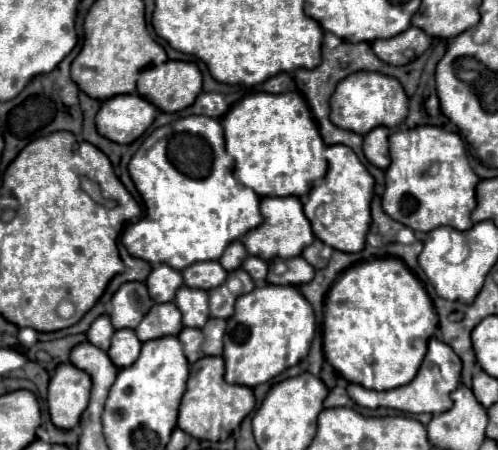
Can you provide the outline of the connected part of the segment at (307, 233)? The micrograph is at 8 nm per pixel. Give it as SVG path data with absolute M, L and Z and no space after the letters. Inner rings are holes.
M263 197L261 199L261 213L265 217L265 223L257 229L249 231L241 241L249 255L255 255L259 259L271 261L273 257L297 257L303 253L311 241L315 241L315 235L311 231L311 225L303 213L303 205L297 197Z

